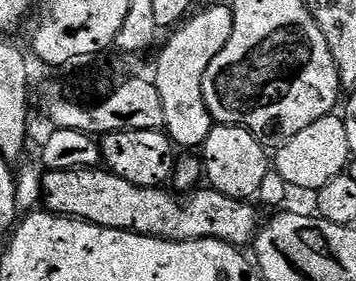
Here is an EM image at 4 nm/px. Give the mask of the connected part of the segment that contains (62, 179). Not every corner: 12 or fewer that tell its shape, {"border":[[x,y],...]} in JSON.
{"border":[[105,168],[46,170],[62,218],[249,247],[249,201],[132,184]]}

